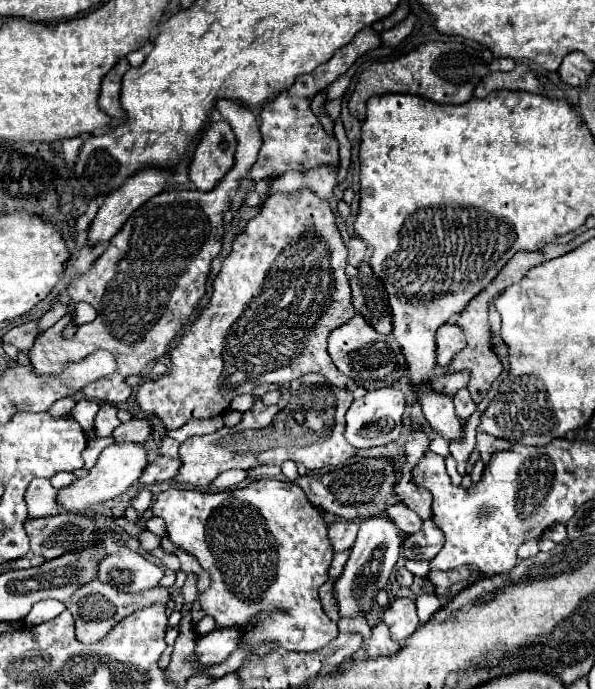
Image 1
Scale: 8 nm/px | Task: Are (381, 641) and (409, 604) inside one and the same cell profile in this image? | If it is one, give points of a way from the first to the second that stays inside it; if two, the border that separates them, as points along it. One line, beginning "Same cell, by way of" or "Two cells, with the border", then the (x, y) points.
Two cells, with the border (381, 619), (385, 622), (385, 625), (387, 625), (387, 627), (391, 630), (391, 635), (393, 636), (393, 639), (402, 644)

